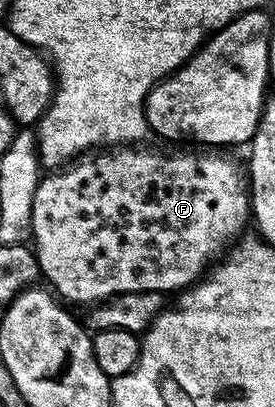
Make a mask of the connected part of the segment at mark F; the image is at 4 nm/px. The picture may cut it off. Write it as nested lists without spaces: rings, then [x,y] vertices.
[[[115,147],[110,151],[99,151],[94,155],[84,156],[58,171],[48,172],[40,180],[36,194],[33,195],[31,225],[33,250],[36,259],[39,260],[42,280],[44,282],[47,280],[48,283],[46,282],[46,284],[64,302],[76,301],[79,305],[91,307],[96,303],[110,301],[112,297],[120,297],[130,293],[142,293],[144,295],[155,295],[151,293],[178,294],[182,290],[191,288],[244,236],[243,228],[246,227],[247,223],[249,225],[249,218],[251,217],[251,194],[244,170],[233,158],[222,157],[219,154],[222,152],[219,151],[158,153],[155,149],[139,148],[143,147]]]

